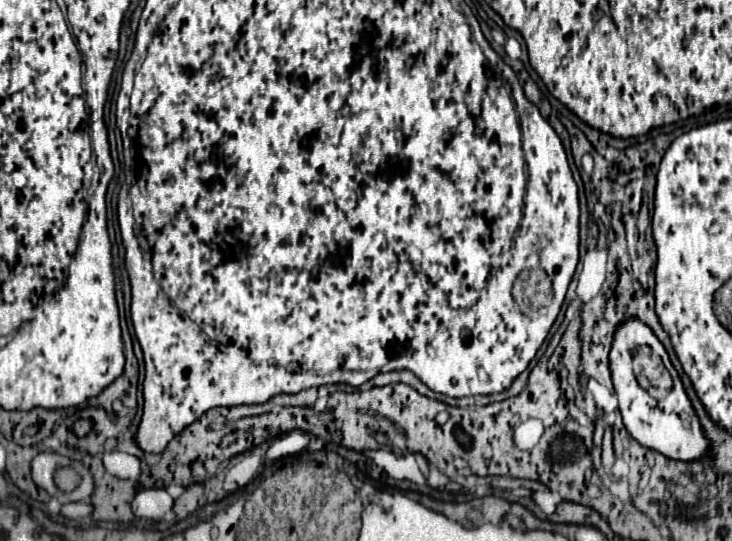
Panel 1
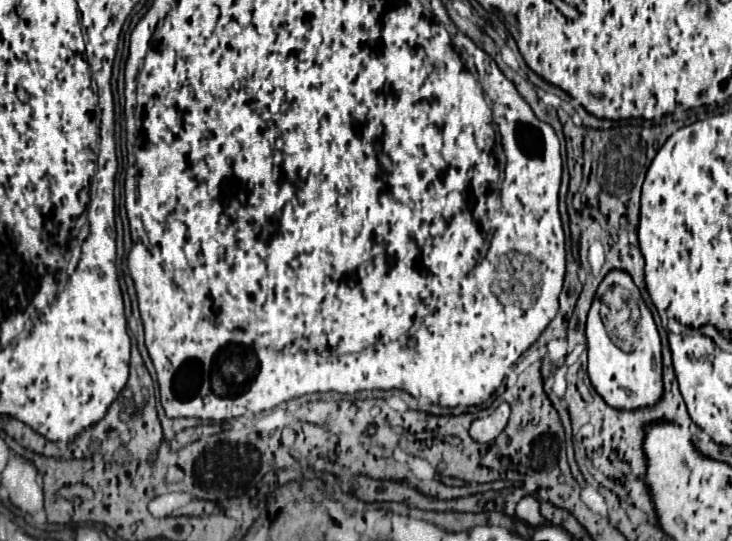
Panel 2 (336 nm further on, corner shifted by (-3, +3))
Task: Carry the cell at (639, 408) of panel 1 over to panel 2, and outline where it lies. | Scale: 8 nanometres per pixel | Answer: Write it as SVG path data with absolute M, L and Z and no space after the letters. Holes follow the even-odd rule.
M612 270L600 284L596 298L592 302L592 308L588 312L588 322L586 322L586 340L588 340L588 376L594 386L594 390L604 398L608 406L614 406L616 410L640 410L640 408L650 408L656 406L662 400L664 394L664 384L662 384L662 344L660 344L660 334L654 324L652 312L646 308L640 290L634 286L632 278L622 272L622 270ZM612 286L628 286L632 298L636 298L640 306L640 340L634 346L632 352L622 352L610 336L606 336L606 328L600 318L600 306L604 300L604 294Z

